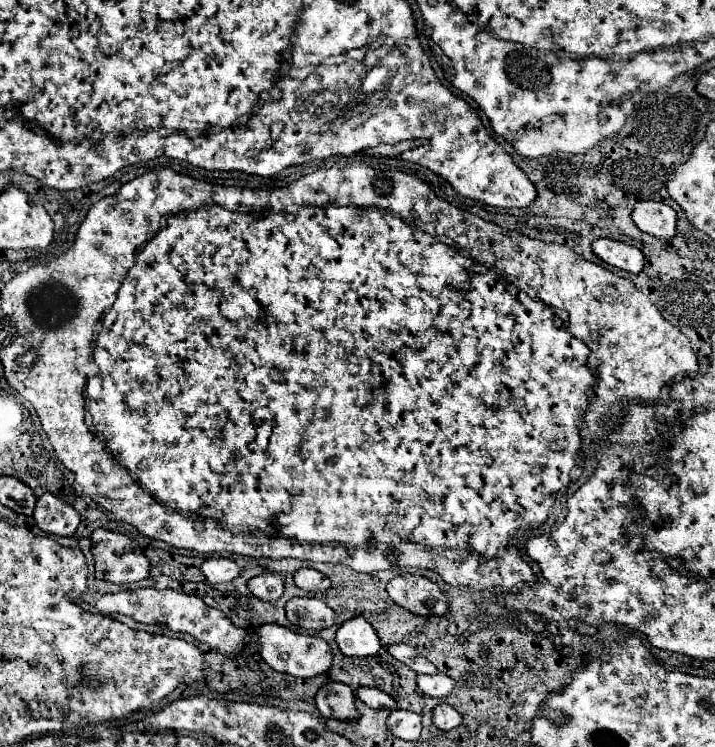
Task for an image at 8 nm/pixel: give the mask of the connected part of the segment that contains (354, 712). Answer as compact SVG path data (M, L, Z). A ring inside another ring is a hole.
M337 682L325 684L317 692L315 702L323 718L333 718L341 722L359 718L359 710L355 708L355 694L345 684L337 684Z

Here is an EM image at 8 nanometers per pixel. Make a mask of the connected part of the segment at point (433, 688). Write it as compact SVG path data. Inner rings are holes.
M419 674L417 676L417 684L419 688L427 694L427 696L433 696L433 698L445 698L453 692L455 688L455 682L453 678L445 676L445 674L435 674L435 676L425 676L425 674Z

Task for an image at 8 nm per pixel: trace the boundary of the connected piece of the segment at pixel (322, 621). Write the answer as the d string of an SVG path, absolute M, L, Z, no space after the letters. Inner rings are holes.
M291 598L285 612L287 620L303 630L323 630L335 624L335 612L319 598Z

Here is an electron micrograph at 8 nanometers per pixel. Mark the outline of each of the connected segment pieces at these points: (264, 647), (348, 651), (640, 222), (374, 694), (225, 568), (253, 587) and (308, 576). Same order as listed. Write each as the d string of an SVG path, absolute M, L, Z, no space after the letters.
M265 624L259 628L259 646L261 646L259 654L273 670L285 672L297 678L313 678L313 676L325 674L329 666L333 666L333 652L323 638L309 636L309 634L297 634L279 624Z
M351 618L337 630L337 644L345 656L373 656L381 650L375 628L365 618Z
M637 202L631 218L639 230L657 238L673 238L677 214L663 202Z
M359 688L357 698L363 700L373 710L395 710L397 708L393 698L389 698L389 694L381 692L377 688Z
M209 558L201 566L209 584L229 582L241 574L241 566L231 558Z
M267 572L267 574L261 574L261 576L255 576L255 578L251 578L249 582L247 582L247 586L249 586L249 590L253 592L253 596L257 596L257 598L261 598L261 600L267 600L267 602L273 602L273 600L277 600L277 598L281 598L281 594L283 594L283 576L281 574L271 574L271 572Z
M301 568L295 572L295 586L305 592L323 592L331 586L331 580L313 568Z

